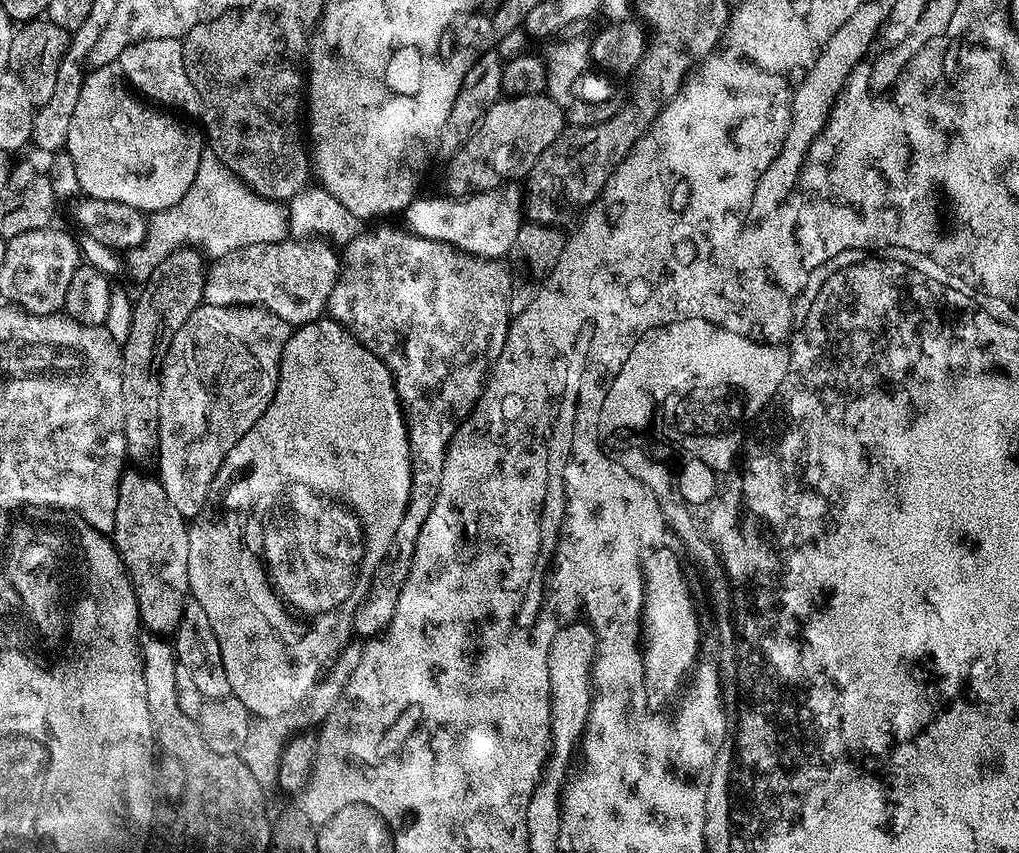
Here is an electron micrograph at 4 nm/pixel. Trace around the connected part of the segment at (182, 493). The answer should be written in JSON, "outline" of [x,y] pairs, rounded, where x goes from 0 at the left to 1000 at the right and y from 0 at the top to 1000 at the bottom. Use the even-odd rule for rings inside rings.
{"outline":[[[227,352],[227,355],[206,358],[201,361],[192,361],[185,365],[182,374],[172,383],[171,394],[163,409],[163,420],[159,420],[159,429],[156,430],[154,444],[154,484],[155,484],[155,532],[159,532],[159,551],[161,557],[160,580],[166,591],[178,603],[192,600],[196,590],[205,580],[204,566],[212,558],[212,552],[220,543],[227,540],[233,533],[236,519],[243,512],[245,504],[257,495],[265,485],[265,481],[271,474],[271,467],[275,462],[275,450],[279,445],[279,421],[289,406],[289,401],[294,394],[296,383],[287,375],[283,375],[276,367],[271,366],[267,358],[261,358],[257,352]]]}

